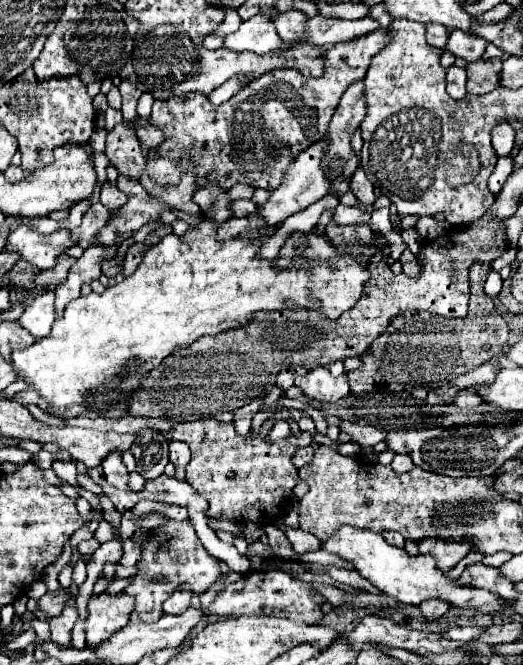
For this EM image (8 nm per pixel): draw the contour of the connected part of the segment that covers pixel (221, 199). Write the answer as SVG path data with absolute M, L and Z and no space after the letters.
M211 182L207 188L199 188L193 194L193 200L195 200L195 204L199 204L203 216L211 218L217 224L225 222L231 216L231 210L229 210L231 200L215 182Z

